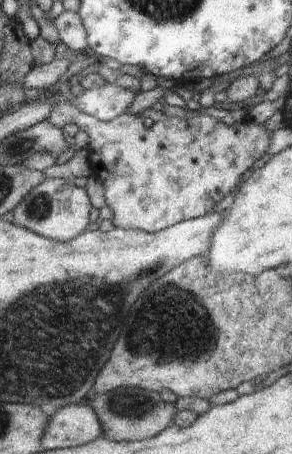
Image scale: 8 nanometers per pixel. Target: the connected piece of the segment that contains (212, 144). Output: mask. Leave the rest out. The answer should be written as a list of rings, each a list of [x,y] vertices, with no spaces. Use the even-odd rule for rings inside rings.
[[[62,88],[59,92],[52,92],[50,96],[55,97],[55,99],[53,99],[53,105],[55,105],[55,115],[49,114],[47,119],[50,121],[50,124],[57,126],[60,130],[64,125],[77,124],[79,129],[85,131],[85,133],[87,133],[87,135],[90,137],[90,164],[93,175],[103,181],[105,203],[112,211],[111,221],[113,225],[115,225],[116,228],[121,228],[124,230],[139,230],[149,233],[158,232],[164,230],[166,227],[175,225],[176,223],[191,218],[198,218],[199,216],[204,216],[209,212],[213,212],[215,210],[215,206],[217,206],[218,203],[226,197],[226,195],[229,195],[231,192],[235,193],[237,189],[239,189],[239,185],[241,185],[243,182],[243,178],[251,173],[251,169],[253,169],[255,161],[257,161],[259,157],[263,157],[263,155],[265,155],[265,152],[267,152],[267,149],[269,149],[269,141],[271,141],[272,132],[267,131],[267,128],[265,128],[263,124],[257,124],[250,120],[245,120],[244,122],[236,122],[235,124],[229,126],[220,119],[220,113],[218,114],[216,112],[202,112],[198,115],[198,117],[195,116],[191,119],[183,119],[172,116],[168,117],[167,120],[159,121],[159,123],[153,123],[151,127],[145,127],[145,125],[143,125],[143,119],[141,119],[139,115],[129,115],[128,112],[123,112],[121,115],[118,115],[109,121],[99,120],[92,115],[86,114],[79,108],[76,108],[68,100],[66,91],[62,92]]]

